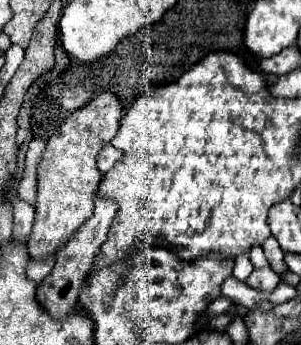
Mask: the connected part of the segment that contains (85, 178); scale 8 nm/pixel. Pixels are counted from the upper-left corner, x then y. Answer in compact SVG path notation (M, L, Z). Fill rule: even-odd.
M105 91L67 117L59 131L49 137L47 149L37 167L35 223L27 241L31 259L45 259L47 255L61 249L83 225L83 221L93 215L93 193L103 179L95 165L95 157L97 151L115 137L121 115L123 105L119 97Z

